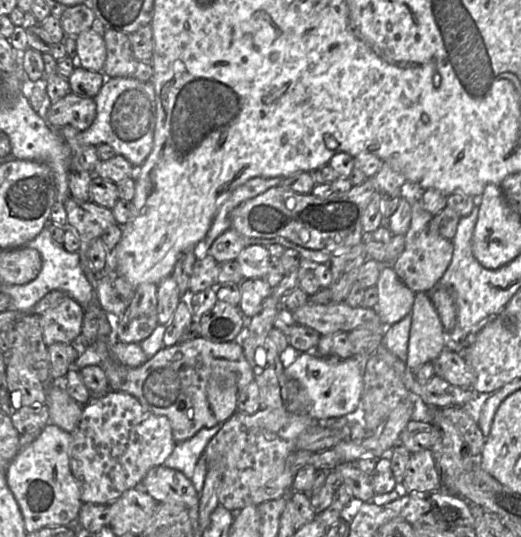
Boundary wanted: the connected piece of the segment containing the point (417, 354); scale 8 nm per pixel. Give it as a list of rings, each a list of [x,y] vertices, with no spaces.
[[[415,293],[410,314],[411,329],[405,363],[415,372],[423,364],[438,357],[445,348],[447,334],[429,293]]]

